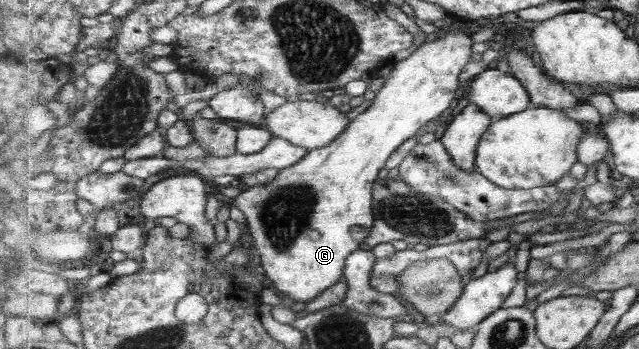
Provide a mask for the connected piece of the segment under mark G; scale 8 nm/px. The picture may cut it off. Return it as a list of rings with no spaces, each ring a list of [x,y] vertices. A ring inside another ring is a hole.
[[[462,26],[451,27],[444,29],[442,36],[437,40],[427,42],[417,47],[409,57],[392,62],[390,64],[389,73],[385,78],[385,83],[379,91],[376,91],[373,103],[362,114],[359,114],[351,121],[347,130],[341,134],[335,142],[332,142],[328,147],[311,150],[299,163],[281,170],[279,176],[268,185],[255,186],[251,189],[247,188],[234,198],[233,202],[235,206],[245,215],[249,225],[250,236],[253,238],[253,247],[257,249],[257,253],[260,256],[261,271],[272,281],[278,293],[284,293],[286,297],[292,301],[306,305],[315,298],[320,297],[324,291],[329,290],[330,287],[337,285],[337,283],[343,280],[346,261],[348,261],[349,256],[361,249],[365,240],[369,237],[369,234],[372,233],[374,222],[376,221],[376,214],[373,207],[374,185],[378,181],[381,169],[387,166],[389,158],[397,152],[397,149],[401,147],[405,141],[409,141],[414,135],[419,134],[421,127],[424,127],[429,121],[433,121],[437,118],[443,119],[453,107],[455,97],[457,97],[457,89],[463,85],[462,82],[459,82],[459,75],[465,71],[465,65],[471,61],[471,55],[473,55],[474,52],[471,51],[473,43],[475,43],[474,38],[472,35],[469,35]]]

